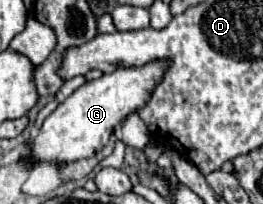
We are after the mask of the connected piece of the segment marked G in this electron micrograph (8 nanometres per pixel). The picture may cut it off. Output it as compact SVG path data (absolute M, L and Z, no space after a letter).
M156 59L140 67L118 67L116 71L78 87L64 103L56 107L56 111L46 117L42 129L30 143L30 159L72 163L84 157L92 157L108 143L116 127L120 127L132 113L140 111L150 101L168 67L168 59Z

